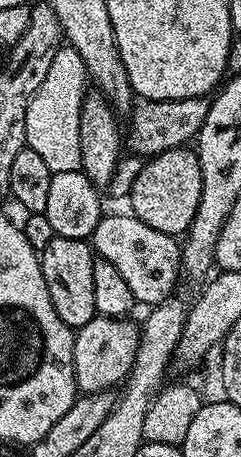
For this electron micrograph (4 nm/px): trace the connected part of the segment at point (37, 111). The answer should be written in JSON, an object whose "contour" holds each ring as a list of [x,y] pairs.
{"contour":[[[61,46],[46,81],[38,85],[26,109],[26,145],[46,161],[52,172],[80,170],[80,110],[89,90],[88,70],[72,47]]]}

